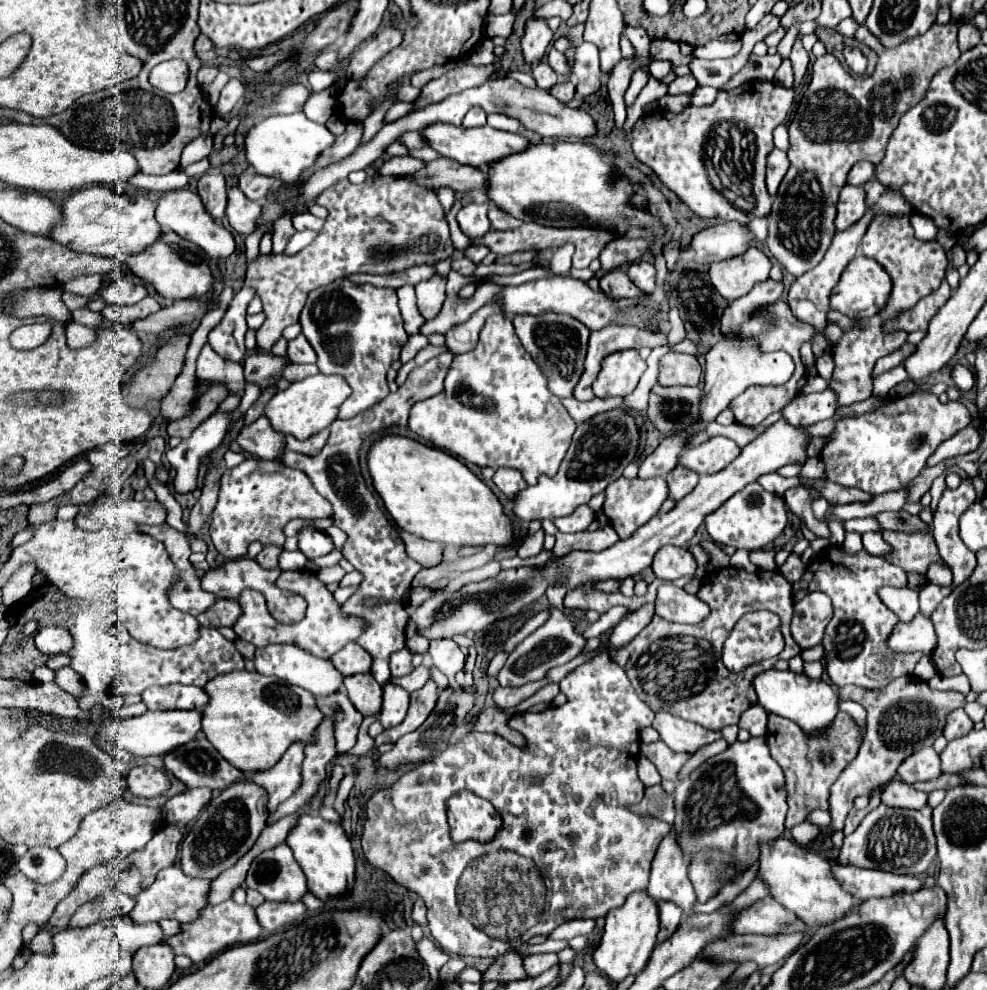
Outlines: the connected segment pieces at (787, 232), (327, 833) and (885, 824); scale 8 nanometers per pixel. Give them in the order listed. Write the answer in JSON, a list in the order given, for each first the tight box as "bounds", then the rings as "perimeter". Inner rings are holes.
[{"bounds":[766,23,960,277],"perimeter":[[[934,23],[924,35],[912,37],[912,39],[900,43],[896,49],[884,49],[884,45],[880,45],[880,41],[876,41],[876,37],[864,25],[862,25],[862,29],[858,29],[856,39],[866,43],[880,57],[872,77],[854,79],[840,65],[840,61],[836,57],[832,57],[828,53],[824,57],[818,57],[812,65],[812,81],[808,85],[808,91],[804,93],[804,97],[796,109],[794,121],[788,127],[788,131],[790,131],[790,149],[788,149],[790,169],[788,169],[784,181],[780,183],[778,195],[772,203],[766,245],[768,245],[770,253],[794,277],[800,277],[806,271],[814,269],[822,261],[826,249],[830,247],[832,237],[836,233],[834,217],[836,217],[838,193],[846,185],[846,175],[852,169],[852,165],[858,161],[870,161],[870,163],[878,165],[884,159],[886,143],[888,143],[892,131],[896,129],[900,117],[910,107],[914,107],[918,101],[924,99],[928,85],[930,85],[932,77],[936,75],[936,71],[952,65],[960,57],[958,25],[956,23],[946,23],[946,25]]]},{"bounds":[286,815,356,901],"perimeter":[[[302,815],[298,819],[298,825],[290,831],[286,843],[294,851],[294,857],[300,863],[300,867],[308,879],[310,893],[316,895],[318,899],[326,901],[328,897],[340,897],[348,889],[354,887],[356,857],[354,857],[354,849],[350,845],[348,835],[342,829],[342,825],[328,823],[322,817]]]},{"bounds":[838,805,936,875],"perimeter":[[[880,805],[864,817],[852,835],[844,837],[838,861],[864,869],[880,869],[900,875],[922,875],[934,863],[936,839],[932,831],[932,809],[890,809]]]}]

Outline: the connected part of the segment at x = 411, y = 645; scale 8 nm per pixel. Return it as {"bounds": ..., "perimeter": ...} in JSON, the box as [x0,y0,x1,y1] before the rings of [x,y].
{"bounds":[406,625,430,655],"perimeter":[[[412,625],[406,627],[406,647],[408,647],[412,653],[426,655],[426,653],[428,653],[428,643],[430,643],[430,641],[428,641],[426,637],[420,637]]]}

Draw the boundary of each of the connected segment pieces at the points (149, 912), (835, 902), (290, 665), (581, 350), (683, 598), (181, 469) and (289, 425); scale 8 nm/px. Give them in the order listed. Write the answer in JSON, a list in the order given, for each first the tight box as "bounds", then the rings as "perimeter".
[{"bounds":[130,865,210,925],"perimeter":[[[178,865],[168,867],[168,869],[162,869],[156,875],[156,881],[148,889],[140,891],[140,895],[136,897],[136,907],[130,911],[130,919],[134,923],[138,923],[138,925],[142,925],[142,923],[154,923],[154,921],[160,921],[164,917],[178,919],[180,923],[190,923],[208,905],[206,903],[208,887],[210,887],[210,881],[190,879],[190,877],[186,877],[180,871]]]},{"bounds":[758,837,856,927],"perimeter":[[[778,837],[776,841],[766,841],[764,845],[760,845],[758,861],[758,879],[762,879],[770,889],[770,897],[774,897],[780,905],[784,905],[784,909],[800,917],[808,927],[834,923],[842,919],[856,903],[856,899],[850,897],[832,877],[828,863],[820,855],[810,853],[806,847],[798,847],[798,843],[786,837]]]},{"bounds":[254,645,342,697],"perimeter":[[[270,645],[264,649],[256,649],[254,665],[260,675],[276,675],[292,685],[298,685],[306,691],[310,691],[314,697],[326,697],[332,693],[338,693],[342,689],[342,675],[328,659],[320,659],[296,645]]]},{"bounds":[512,315,590,397],"perimeter":[[[516,315],[512,319],[516,335],[520,337],[524,349],[538,363],[542,373],[548,379],[548,387],[558,397],[572,397],[572,391],[584,371],[584,357],[588,349],[590,331],[584,329],[580,321],[570,315]]]},{"bounds":[656,583,710,623],"perimeter":[[[664,583],[658,587],[656,615],[676,621],[676,623],[700,623],[710,613],[708,605],[698,597],[686,593],[674,583]]]},{"bounds":[166,411,232,493],"perimeter":[[[230,411],[212,413],[204,423],[200,423],[200,427],[194,429],[194,433],[188,439],[182,439],[178,447],[166,451],[170,465],[174,465],[176,469],[174,487],[178,493],[188,493],[196,489],[200,459],[222,443],[230,421],[232,421]]]},{"bounds":[264,373,350,439],"perimeter":[[[318,373],[314,377],[306,377],[302,381],[292,383],[284,391],[278,391],[266,405],[264,415],[270,419],[270,425],[276,431],[284,435],[294,435],[296,439],[308,439],[310,435],[318,433],[320,429],[330,427],[330,423],[338,415],[340,405],[346,401],[348,395],[350,395],[350,387],[342,377]]]}]

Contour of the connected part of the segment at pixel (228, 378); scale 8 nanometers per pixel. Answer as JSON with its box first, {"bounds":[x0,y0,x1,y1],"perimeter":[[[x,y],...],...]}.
{"bounds":[196,343,244,395],"perimeter":[[[208,343],[202,347],[198,355],[198,367],[196,367],[198,379],[208,379],[222,383],[230,389],[230,393],[244,395],[244,369],[240,363],[222,359]]]}

